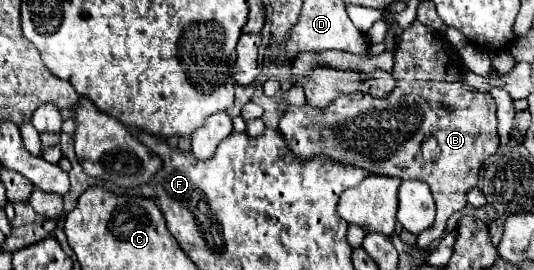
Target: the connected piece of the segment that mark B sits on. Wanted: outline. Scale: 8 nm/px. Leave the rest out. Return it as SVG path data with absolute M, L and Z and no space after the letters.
M416 18L414 24L410 24L410 28L402 32L398 48L394 52L392 74L406 78L396 80L394 90L386 98L378 100L362 92L354 92L352 96L338 96L326 108L312 108L310 104L288 106L280 116L278 130L298 160L326 156L344 166L364 168L370 174L394 176L400 180L416 178L430 184L438 212L432 228L426 228L416 242L420 248L428 248L432 240L444 234L446 220L466 206L466 192L478 184L482 164L498 150L496 104L488 92L468 88L468 84L464 84L462 80L462 70L464 64L460 56L452 50L444 36L424 26Z

